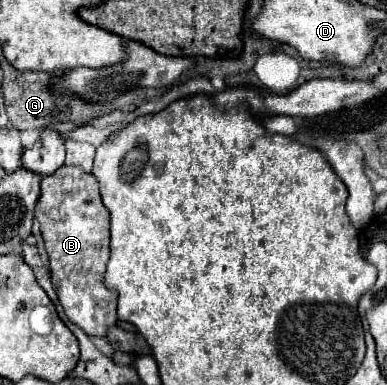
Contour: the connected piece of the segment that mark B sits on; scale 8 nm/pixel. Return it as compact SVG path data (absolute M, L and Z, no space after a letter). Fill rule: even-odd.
M60 167L54 175L42 181L42 195L36 205L36 219L40 221L40 231L50 257L52 285L58 293L66 317L88 335L106 337L108 327L116 323L116 295L102 285L102 275L110 257L110 213L100 199L96 179L90 173L84 173L80 167Z

